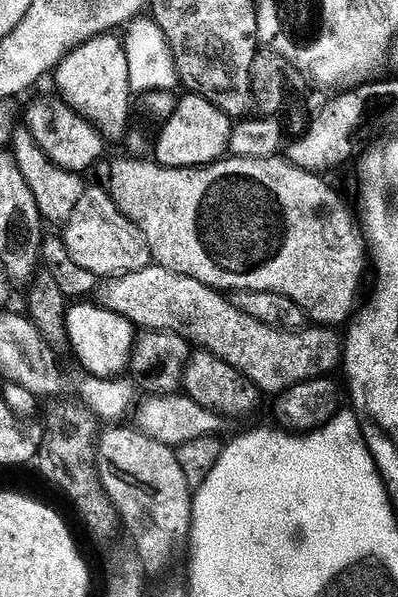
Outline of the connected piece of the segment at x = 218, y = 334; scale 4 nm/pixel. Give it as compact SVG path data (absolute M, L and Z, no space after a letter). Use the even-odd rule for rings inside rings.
M152 264L145 267L144 270L138 270L132 274L118 275L108 283L108 286L109 298L108 300L105 300L105 304L109 310L117 312L120 316L122 316L122 318L129 319L132 326L142 328L144 331L166 330L168 334L180 334L183 338L187 339L188 343L208 350L208 352L210 352L213 356L217 356L221 360L225 360L225 364L229 364L233 368L237 368L237 372L244 374L246 378L250 380L264 395L275 394L274 396L282 396L282 394L284 394L289 388L293 388L297 384L308 382L314 378L326 378L334 375L336 373L334 370L337 369L338 366L340 369L341 363L345 358L344 339L340 337L340 335L338 338L338 336L335 335L338 333L336 333L334 329L324 328L318 324L301 330L282 330L277 327L270 326L269 324L262 323L261 320L254 319L253 316L246 315L245 312L241 312L240 308L235 308L231 303L230 297L227 297L224 293L214 290L211 286L201 284L201 280L193 280L189 276L181 276L177 272L169 272L164 266L156 266Z

